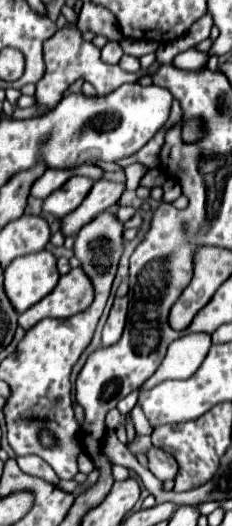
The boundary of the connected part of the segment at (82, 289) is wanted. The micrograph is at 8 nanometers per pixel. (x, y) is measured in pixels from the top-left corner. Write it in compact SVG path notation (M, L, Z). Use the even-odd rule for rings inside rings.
M72 268L66 276L60 276L56 288L20 314L20 326L30 330L42 318L70 318L84 312L94 300L92 280L82 268Z

